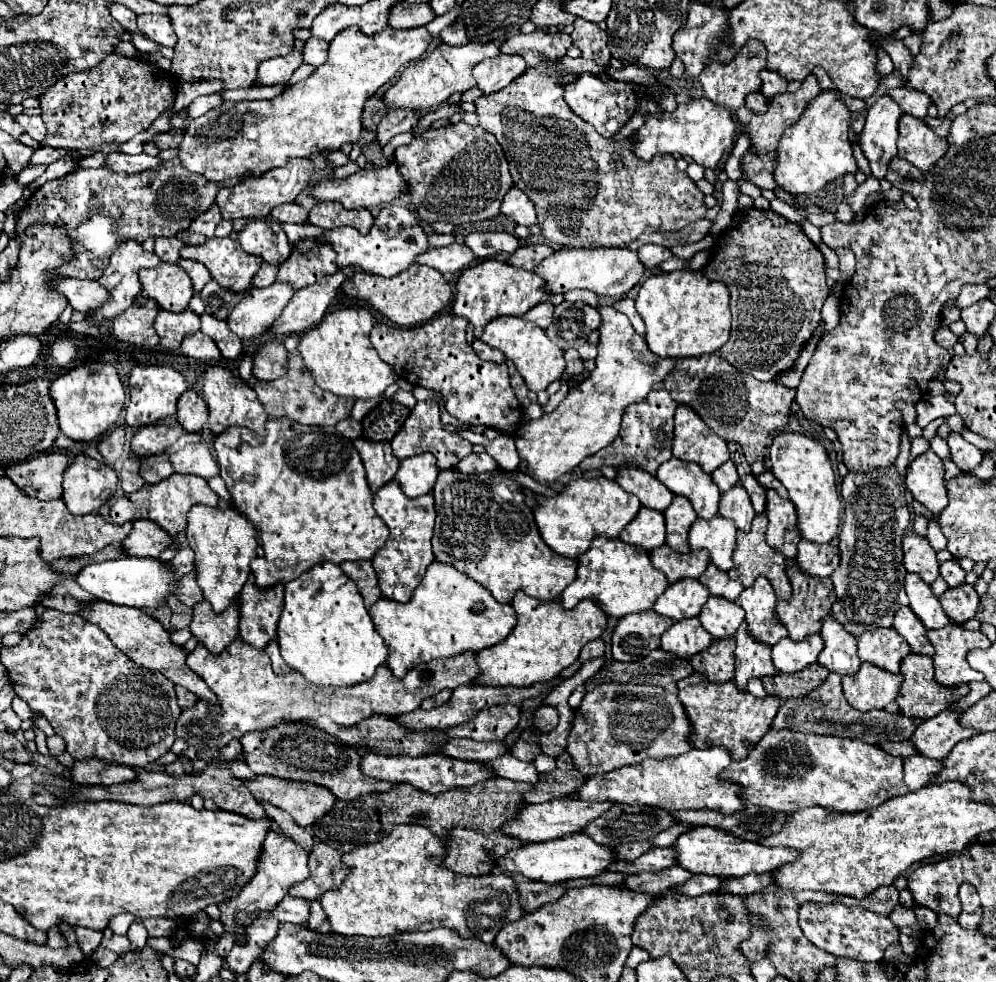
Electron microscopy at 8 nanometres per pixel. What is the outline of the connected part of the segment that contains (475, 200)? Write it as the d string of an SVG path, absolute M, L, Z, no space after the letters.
M466 122L428 128L410 144L396 148L394 160L404 176L410 198L424 222L444 220L450 224L496 218L504 194L512 188L508 160L496 138L484 128L470 128Z

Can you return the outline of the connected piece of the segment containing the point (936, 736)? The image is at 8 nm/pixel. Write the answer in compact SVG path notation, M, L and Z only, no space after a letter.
M944 710L938 716L924 720L910 738L916 752L926 756L926 758L944 760L944 756L948 756L948 752L960 740L972 738L978 734L974 728L960 726L958 718L960 718L960 714Z

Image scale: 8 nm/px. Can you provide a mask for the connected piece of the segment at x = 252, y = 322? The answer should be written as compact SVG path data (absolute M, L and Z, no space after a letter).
M274 282L266 288L250 288L246 296L232 308L232 312L228 312L228 328L238 338L264 334L270 328L272 320L280 316L292 294L292 286L280 282Z

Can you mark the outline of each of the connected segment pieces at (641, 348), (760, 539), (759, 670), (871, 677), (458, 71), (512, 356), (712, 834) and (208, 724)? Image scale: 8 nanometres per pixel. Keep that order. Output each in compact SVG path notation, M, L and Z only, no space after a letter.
M598 306L598 312L602 316L602 324L598 328L600 342L596 370L576 388L568 390L566 398L552 414L530 420L516 432L516 448L520 460L526 462L526 472L520 466L518 472L528 474L532 480L545 486L576 468L586 456L612 444L618 436L624 408L644 400L652 390L652 384L662 382L672 372L674 360L652 354L646 340L634 332L624 314L612 306Z
M756 516L752 520L750 532L738 532L736 534L736 552L734 552L736 568L732 568L732 572L728 572L728 576L732 580L740 580L744 584L744 588L752 586L758 576L764 576L772 584L778 600L788 600L790 594L792 594L792 586L788 584L786 572L784 572L786 560L782 556L776 556L776 552L772 552L772 548L768 548L766 538L764 538L764 532L766 532L766 516Z
M742 624L734 636L736 640L736 670L734 684L740 692L746 692L746 684L750 678L774 676L776 668L770 658L770 650L764 644L756 644L746 632L746 624Z
M862 664L856 676L842 676L842 690L852 708L868 712L894 702L900 682L900 674L888 674L874 664Z
M474 42L474 44L464 44L464 46L446 46L446 44L436 46L426 58L412 62L400 74L400 78L384 92L382 100L384 100L386 108L406 108L406 110L428 112L434 106L442 104L450 94L454 94L454 92L462 94L462 92L470 90L468 84L470 82L474 84L472 68L486 58L496 58L498 46L500 46L500 42L486 42L486 44Z
M500 316L496 320L492 320L484 332L482 332L482 342L498 348L504 352L504 356L514 362L516 370L520 372L520 376L524 378L528 390L532 392L540 392L546 390L548 384L552 384L554 380L560 380L564 374L564 356L562 350L552 344L546 336L546 332L536 326L536 324L528 324L524 318L512 318L512 316Z
M692 828L684 832L672 846L676 850L676 862L684 870L692 874L710 874L710 876L722 876L722 878L738 878L746 876L750 872L770 872L776 870L780 864L796 860L796 850L786 848L766 848L756 842L736 840L736 836L728 836L728 832L718 832L718 828Z
M240 640L232 642L220 656L212 656L204 646L196 646L186 658L186 666L194 670L208 688L214 690L218 702L212 706L208 700L198 700L192 708L184 708L176 722L176 738L182 738L188 746L224 748L230 740L254 730L266 730L278 722L304 722L316 720L326 714L340 726L356 726L360 720L372 714L398 716L420 708L420 702L432 698L442 688L458 688L470 684L476 678L474 652L464 652L460 656L432 660L420 664L408 672L404 678L396 678L386 666L376 668L374 676L366 682L354 686L320 686L304 680L300 672L290 672L286 676L274 674L266 652L256 652L256 648L244 648Z

